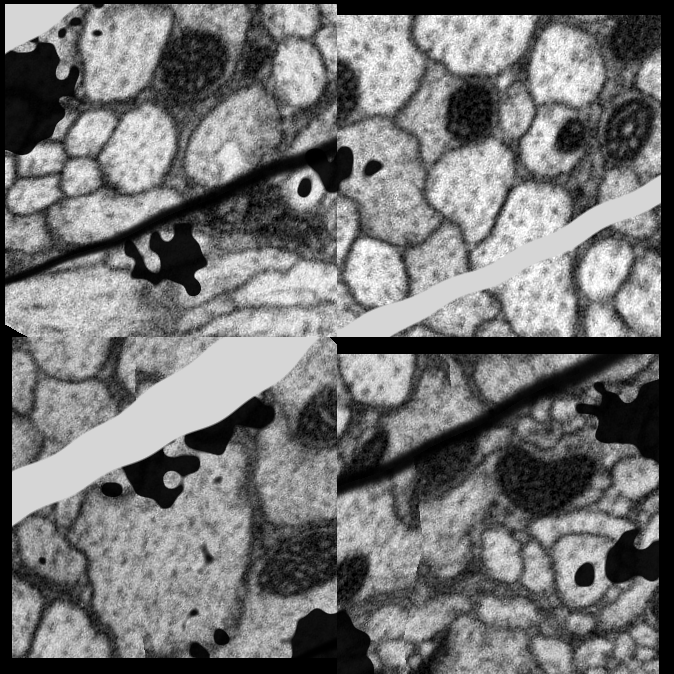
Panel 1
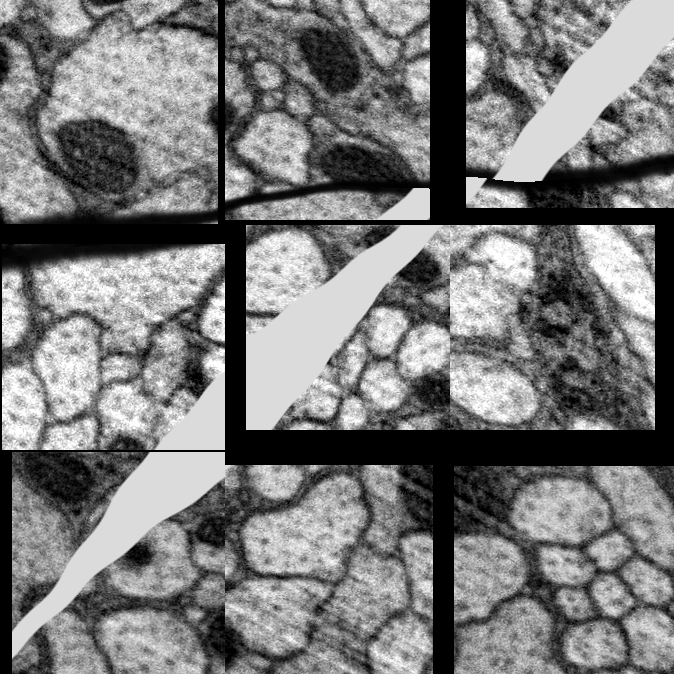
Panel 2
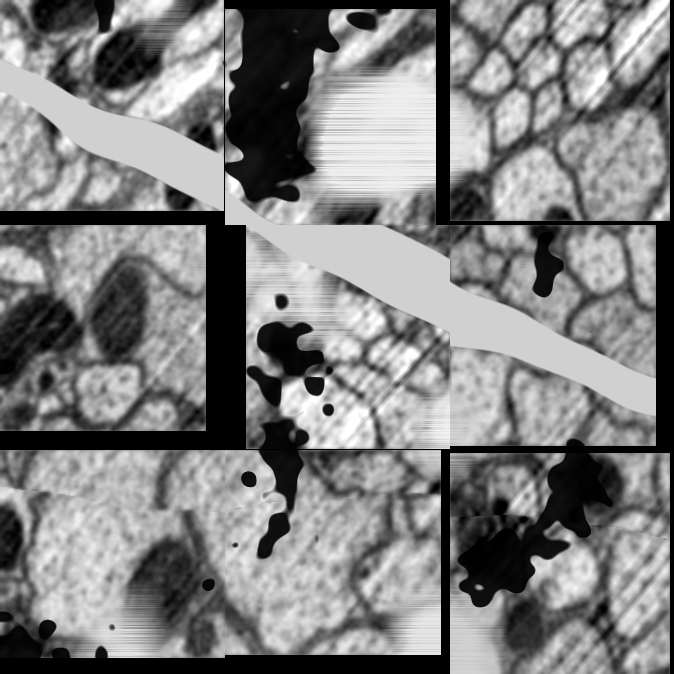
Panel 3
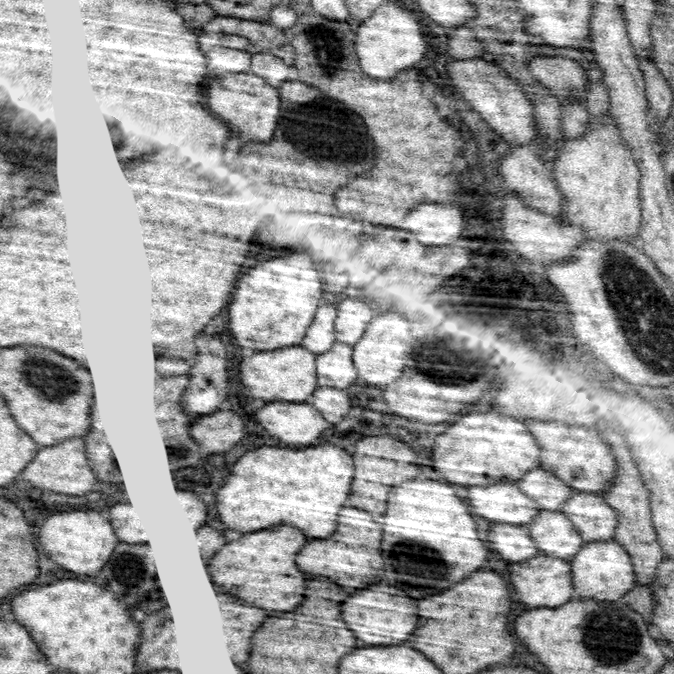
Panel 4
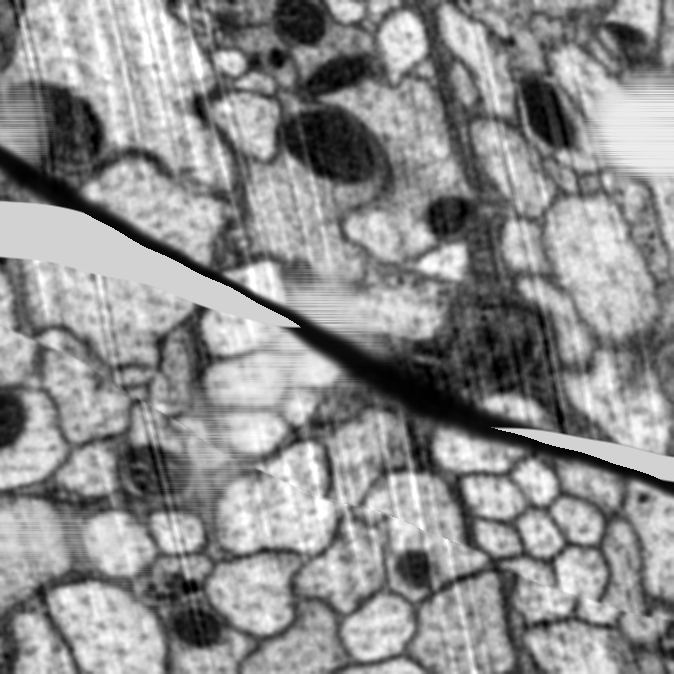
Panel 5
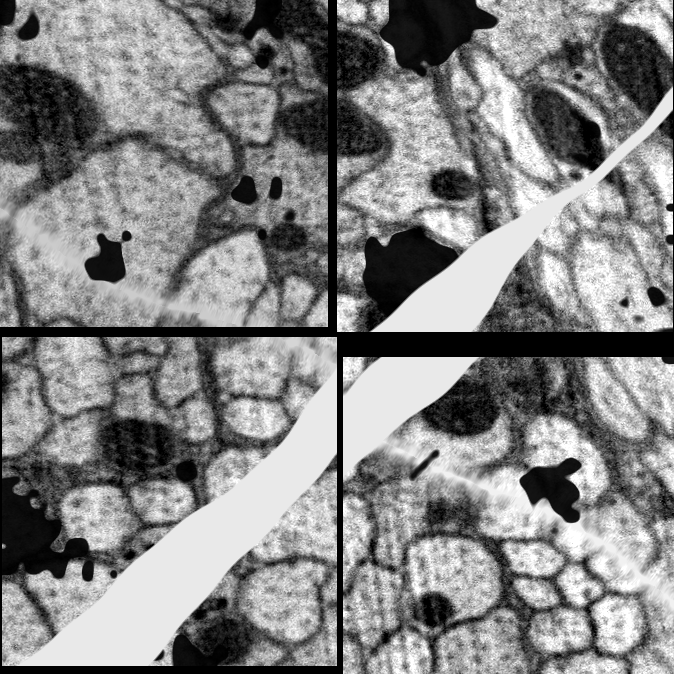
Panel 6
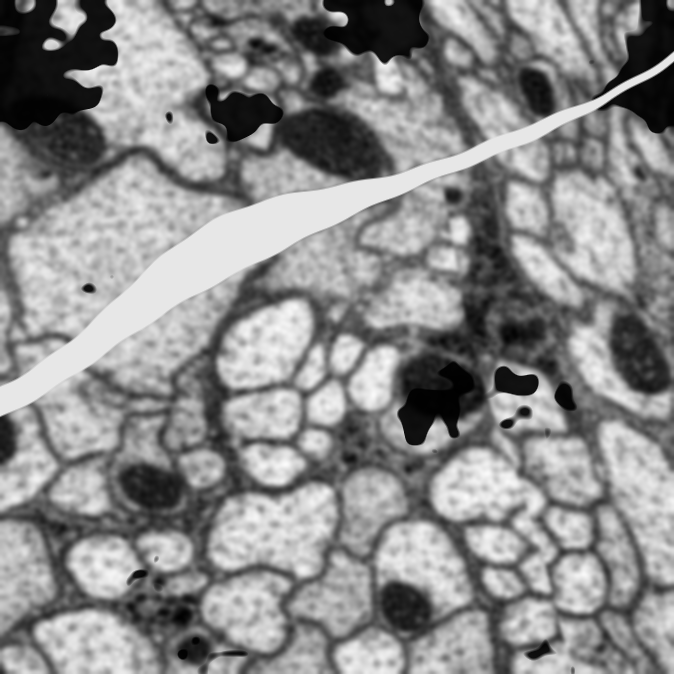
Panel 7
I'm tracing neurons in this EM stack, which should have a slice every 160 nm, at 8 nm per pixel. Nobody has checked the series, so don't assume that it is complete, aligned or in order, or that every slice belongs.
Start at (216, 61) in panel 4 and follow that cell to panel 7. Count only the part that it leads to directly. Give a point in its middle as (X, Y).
(233, 65)

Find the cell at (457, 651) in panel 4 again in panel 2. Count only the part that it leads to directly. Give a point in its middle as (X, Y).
(509, 666)

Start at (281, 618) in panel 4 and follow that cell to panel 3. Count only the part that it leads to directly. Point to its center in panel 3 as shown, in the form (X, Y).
(645, 347)

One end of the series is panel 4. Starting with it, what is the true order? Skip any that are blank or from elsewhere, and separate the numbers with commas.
4, 7, 5, 6, 3, 1, 2

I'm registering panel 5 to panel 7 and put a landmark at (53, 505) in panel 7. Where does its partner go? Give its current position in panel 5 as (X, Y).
(58, 484)

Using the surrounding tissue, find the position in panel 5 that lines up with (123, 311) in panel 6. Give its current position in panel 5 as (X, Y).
(129, 326)

